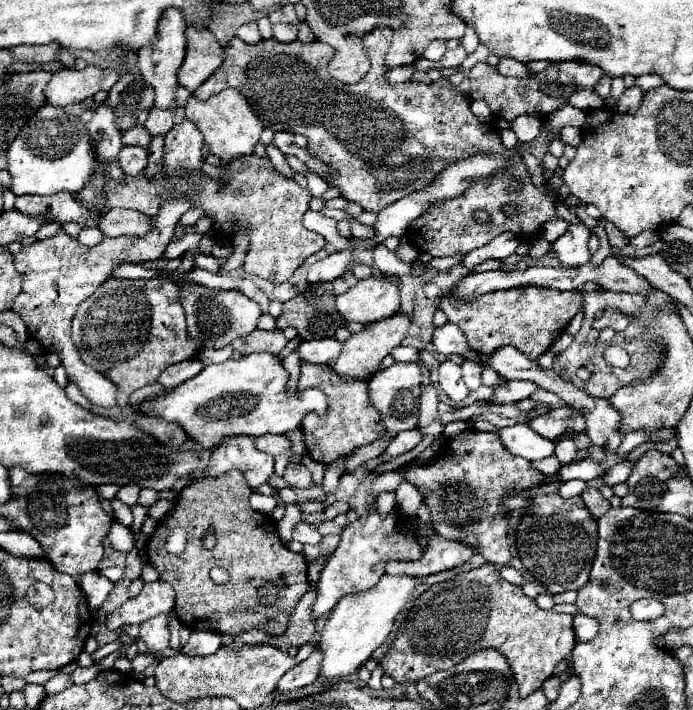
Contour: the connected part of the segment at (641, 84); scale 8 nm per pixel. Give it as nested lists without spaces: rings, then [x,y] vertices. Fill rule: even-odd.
[[[646,74],[646,76],[636,78],[636,86],[642,90],[652,90],[652,88],[658,88],[660,84],[664,84],[664,80],[656,74]]]

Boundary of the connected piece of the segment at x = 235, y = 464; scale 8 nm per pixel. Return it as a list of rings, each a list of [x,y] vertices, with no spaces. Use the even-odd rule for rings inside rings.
[[[254,438],[224,440],[224,444],[210,454],[204,476],[216,478],[232,468],[244,472],[248,486],[256,490],[274,476],[274,458],[256,450]]]

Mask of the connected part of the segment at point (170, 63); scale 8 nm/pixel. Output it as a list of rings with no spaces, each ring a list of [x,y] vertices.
[[[168,8],[160,18],[156,34],[158,34],[158,38],[154,44],[138,50],[138,68],[144,76],[144,80],[154,88],[154,94],[156,94],[154,106],[168,110],[174,106],[176,88],[178,88],[176,72],[180,70],[184,56],[186,56],[186,20],[184,20],[184,14],[178,8]]]

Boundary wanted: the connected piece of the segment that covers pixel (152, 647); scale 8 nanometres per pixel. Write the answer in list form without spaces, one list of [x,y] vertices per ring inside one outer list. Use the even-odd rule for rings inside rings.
[[[168,614],[154,616],[140,624],[140,640],[148,646],[148,652],[158,660],[176,656],[180,650],[170,648],[170,630],[168,630]]]

